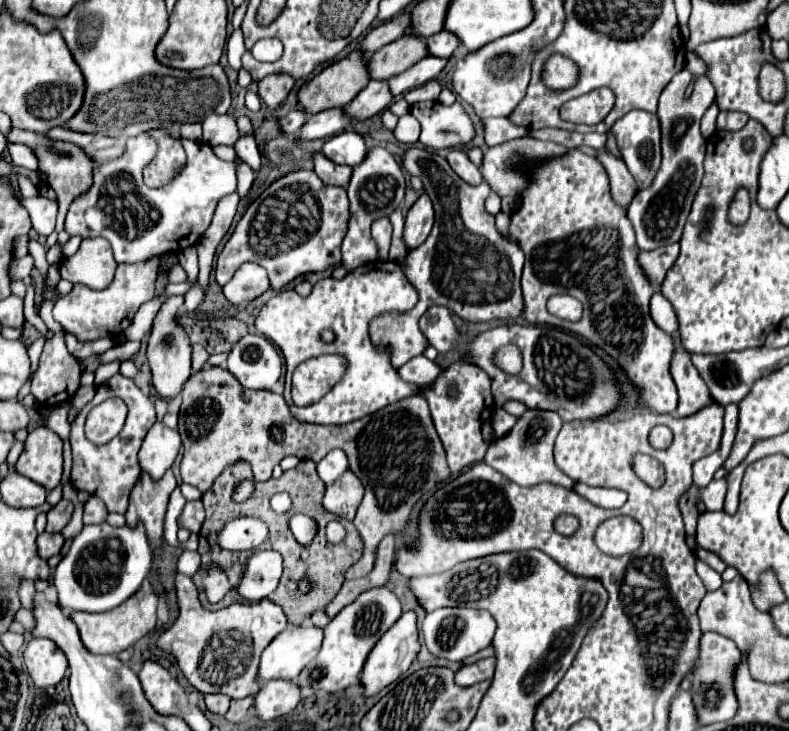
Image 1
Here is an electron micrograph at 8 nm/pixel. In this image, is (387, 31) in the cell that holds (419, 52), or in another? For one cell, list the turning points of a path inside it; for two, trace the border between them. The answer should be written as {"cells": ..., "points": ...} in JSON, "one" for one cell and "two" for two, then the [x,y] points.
{"cells":"two","points":[[365,59],[368,59],[380,48],[391,44],[405,35]]}

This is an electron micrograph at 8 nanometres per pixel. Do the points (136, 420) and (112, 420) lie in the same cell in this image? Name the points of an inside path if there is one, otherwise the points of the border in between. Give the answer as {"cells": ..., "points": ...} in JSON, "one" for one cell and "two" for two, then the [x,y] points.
{"cells":"two","points":[[110,440],[122,430],[122,426],[126,422],[126,416],[128,416],[128,406],[124,404],[124,401],[121,401]]}

